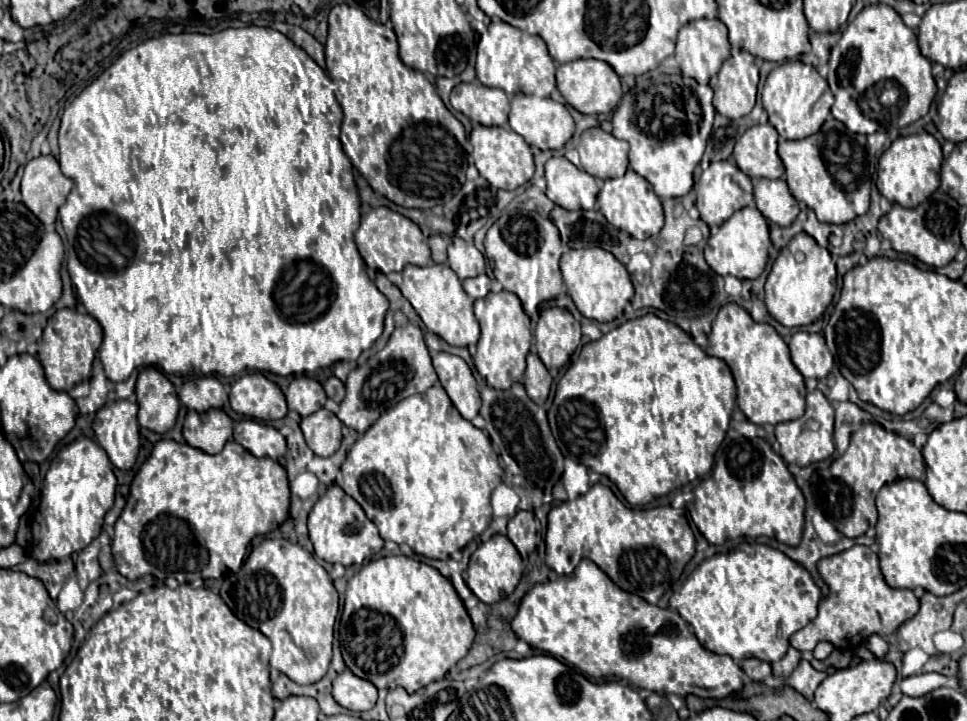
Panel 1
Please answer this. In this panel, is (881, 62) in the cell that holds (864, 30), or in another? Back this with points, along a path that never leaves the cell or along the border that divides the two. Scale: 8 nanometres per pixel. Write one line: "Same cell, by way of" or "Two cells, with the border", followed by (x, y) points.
Same cell, by way of (870, 47)

